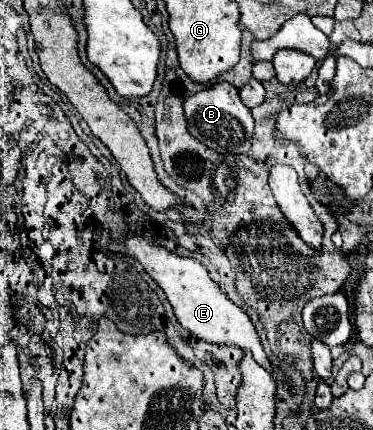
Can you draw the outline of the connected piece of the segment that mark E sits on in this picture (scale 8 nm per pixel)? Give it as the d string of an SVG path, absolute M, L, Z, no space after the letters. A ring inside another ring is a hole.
M132 234L132 236L126 238L126 242L116 242L114 240L110 244L110 250L134 256L144 266L144 270L152 276L152 280L164 290L168 302L174 308L174 316L182 324L182 328L186 328L188 332L192 332L194 336L198 336L198 338L202 338L202 340L206 340L210 344L236 346L242 352L250 352L252 358L268 374L272 374L274 378L278 378L278 376L284 378L284 372L266 358L266 352L264 352L264 348L260 344L258 330L252 324L250 316L240 306L236 306L226 296L226 292L208 276L208 270L206 270L204 264L200 264L198 260L180 258L180 256L168 252L150 234L140 234L140 236Z

